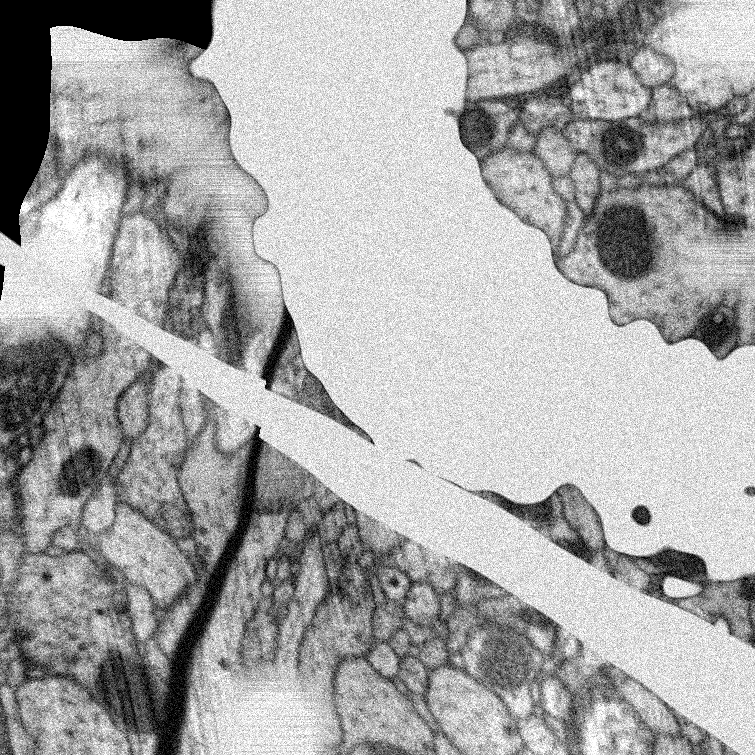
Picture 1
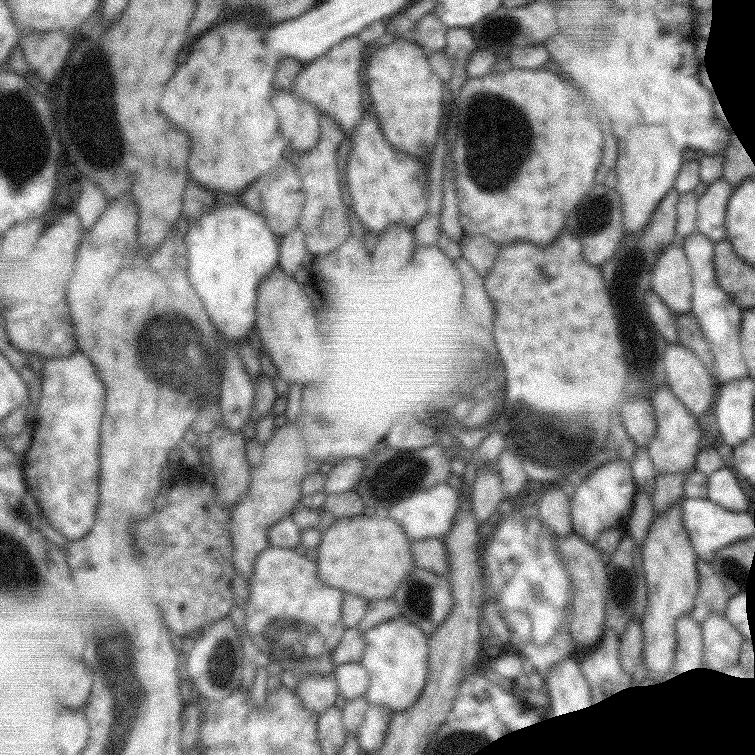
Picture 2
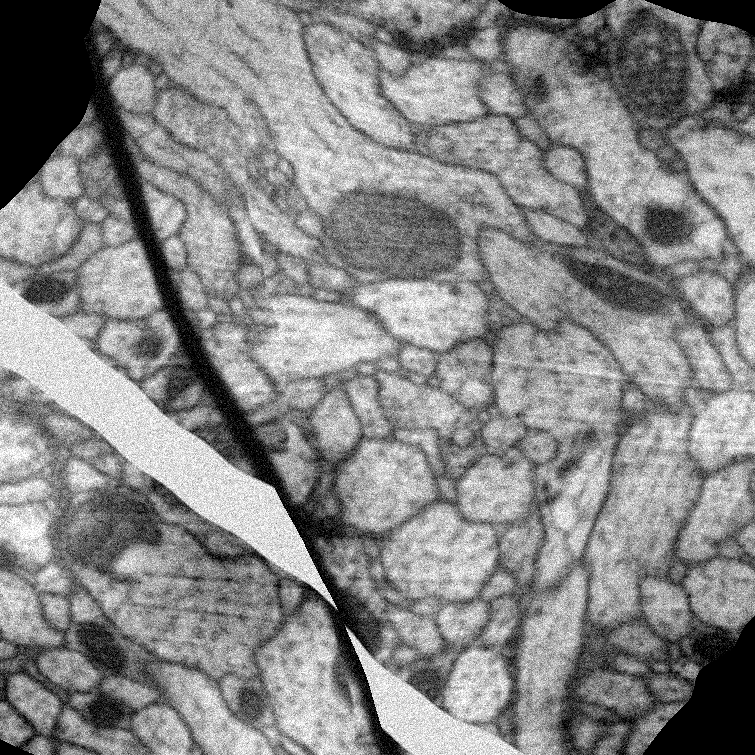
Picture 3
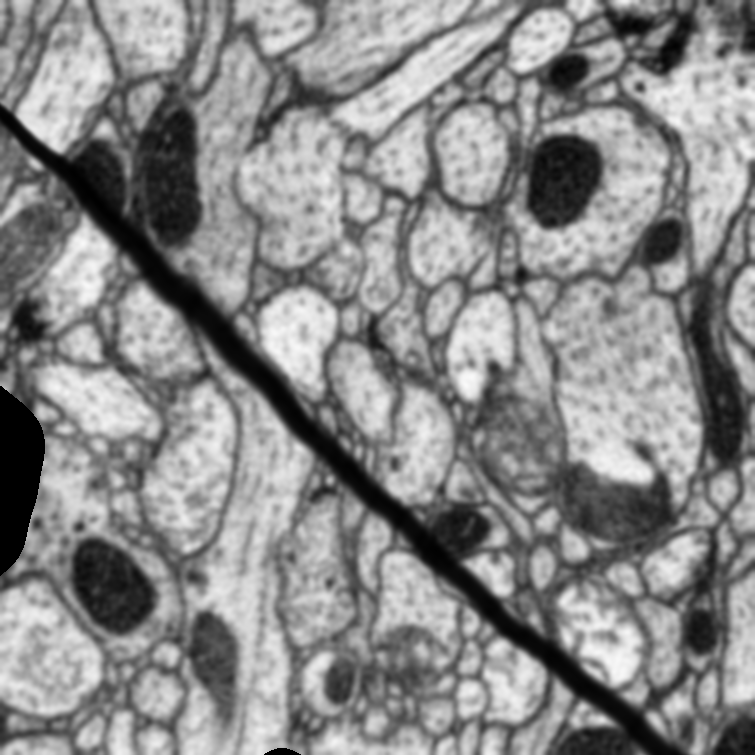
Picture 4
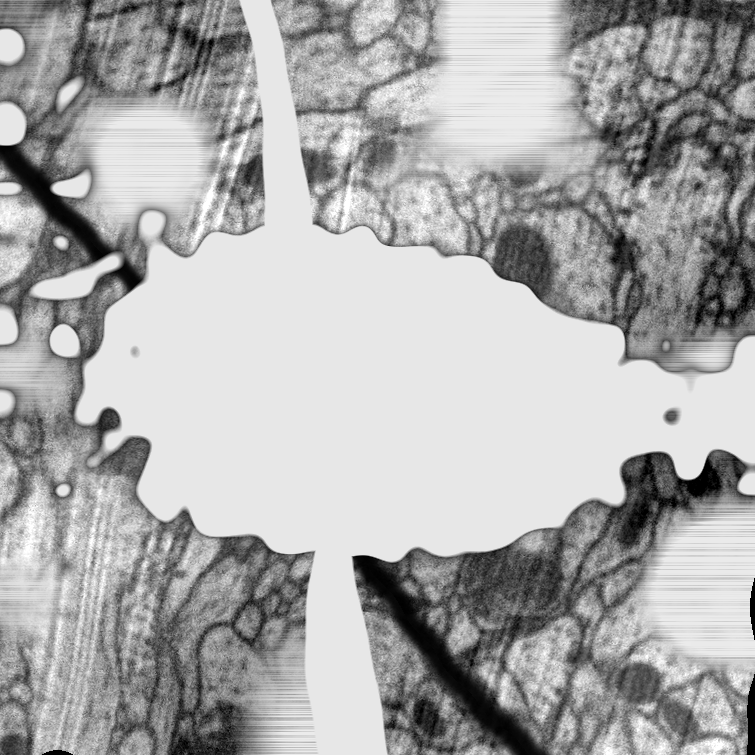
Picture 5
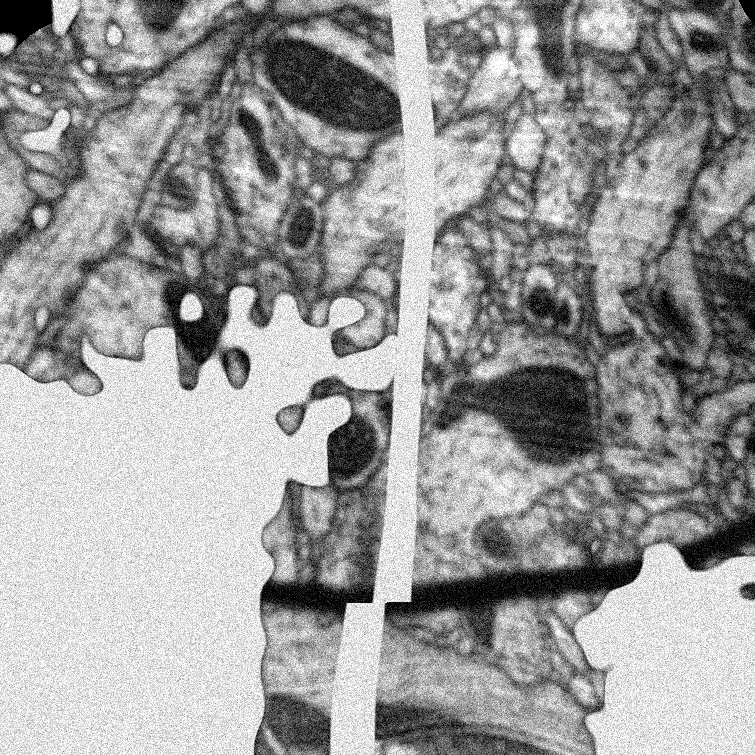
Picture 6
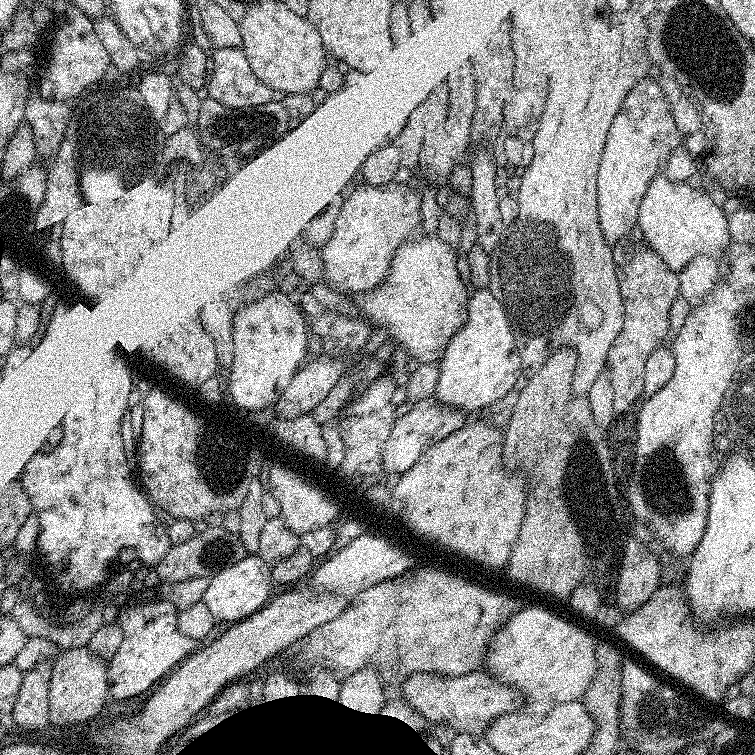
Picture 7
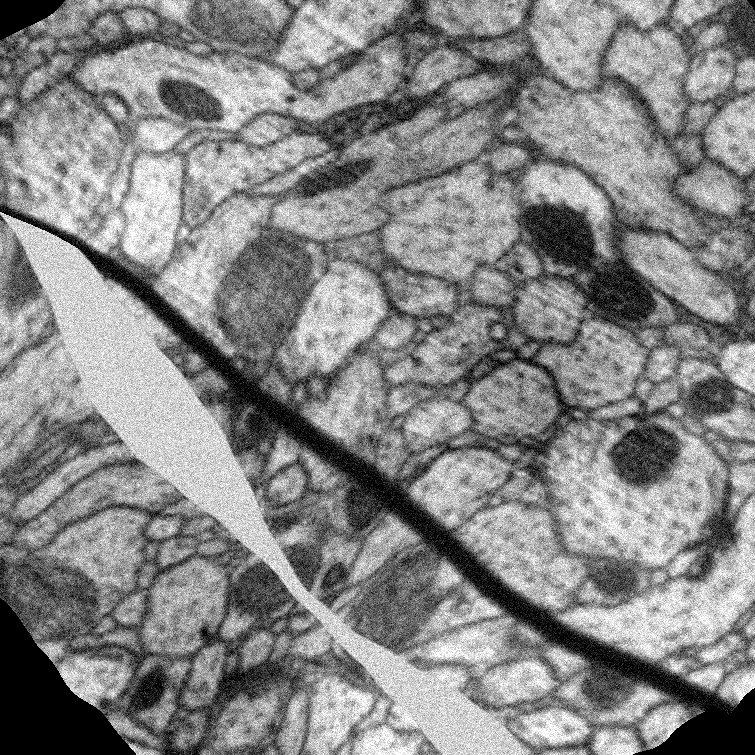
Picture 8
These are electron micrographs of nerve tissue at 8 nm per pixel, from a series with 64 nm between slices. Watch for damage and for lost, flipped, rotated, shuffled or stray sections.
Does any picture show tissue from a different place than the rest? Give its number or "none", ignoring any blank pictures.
6

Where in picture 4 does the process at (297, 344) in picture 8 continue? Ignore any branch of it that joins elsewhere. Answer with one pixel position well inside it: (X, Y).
(297, 326)

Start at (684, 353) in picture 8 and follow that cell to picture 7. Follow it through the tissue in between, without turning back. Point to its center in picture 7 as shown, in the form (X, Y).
(290, 570)

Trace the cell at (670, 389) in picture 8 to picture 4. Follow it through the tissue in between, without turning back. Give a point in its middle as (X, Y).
(526, 101)

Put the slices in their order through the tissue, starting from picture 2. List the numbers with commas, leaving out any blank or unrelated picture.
2, 4, 7, 3, 5, 1, 8

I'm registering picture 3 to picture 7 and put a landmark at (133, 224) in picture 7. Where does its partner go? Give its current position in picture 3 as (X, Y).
(171, 575)

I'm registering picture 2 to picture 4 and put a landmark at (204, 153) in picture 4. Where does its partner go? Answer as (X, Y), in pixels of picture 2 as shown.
(119, 95)

